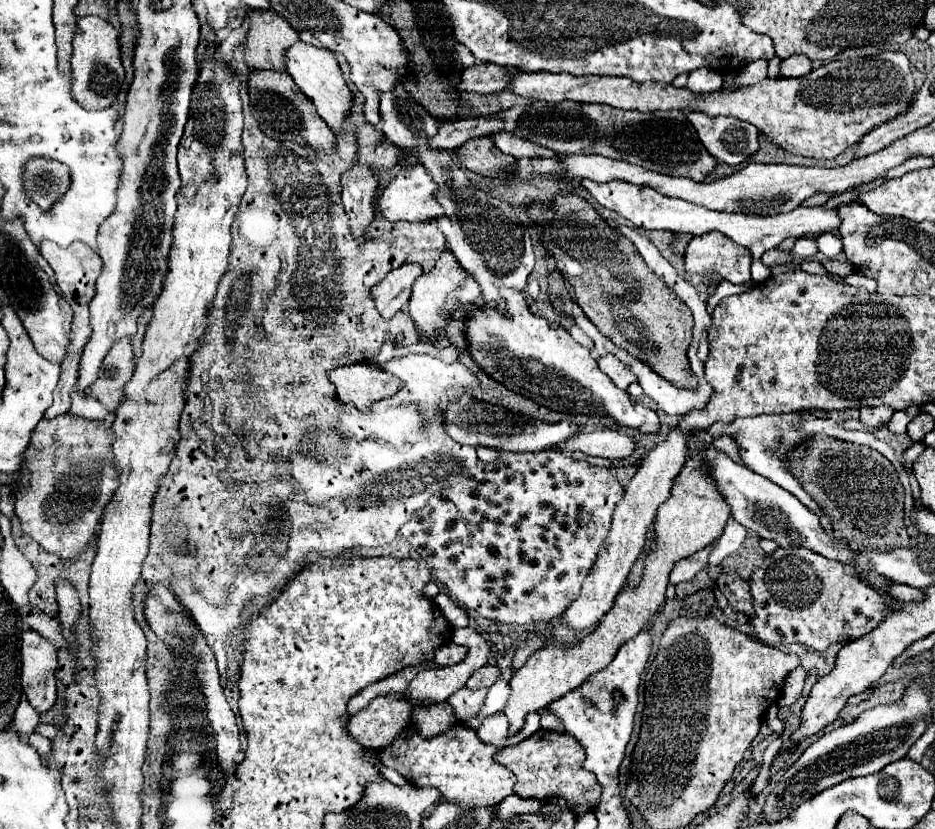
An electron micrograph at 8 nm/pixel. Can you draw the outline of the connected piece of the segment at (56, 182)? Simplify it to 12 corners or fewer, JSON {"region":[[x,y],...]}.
{"region":[[34,159],[26,165],[26,193],[42,209],[70,183],[66,165]]}

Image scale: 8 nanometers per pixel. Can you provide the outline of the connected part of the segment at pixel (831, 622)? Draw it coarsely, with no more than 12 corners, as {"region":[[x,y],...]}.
{"region":[[804,547],[750,577],[758,639],[824,651],[890,597]]}

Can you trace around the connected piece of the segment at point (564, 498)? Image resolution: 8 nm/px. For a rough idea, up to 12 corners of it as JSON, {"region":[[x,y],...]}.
{"region":[[562,451],[478,461],[400,531],[508,625],[578,597],[622,485]]}

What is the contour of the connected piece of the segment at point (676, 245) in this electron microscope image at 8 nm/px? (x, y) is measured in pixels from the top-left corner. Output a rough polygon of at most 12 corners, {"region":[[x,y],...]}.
{"region":[[674,233],[672,249],[678,257],[684,249],[692,235]]}

